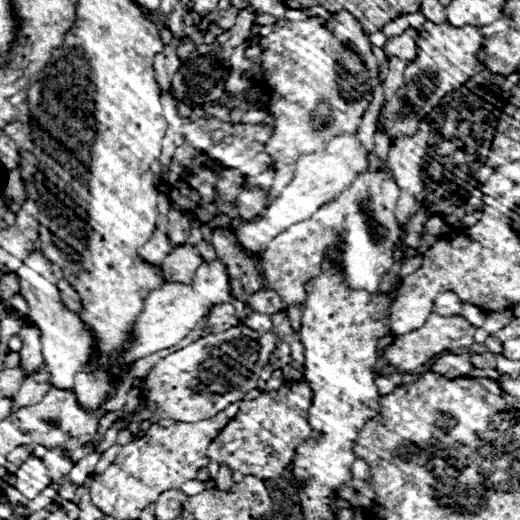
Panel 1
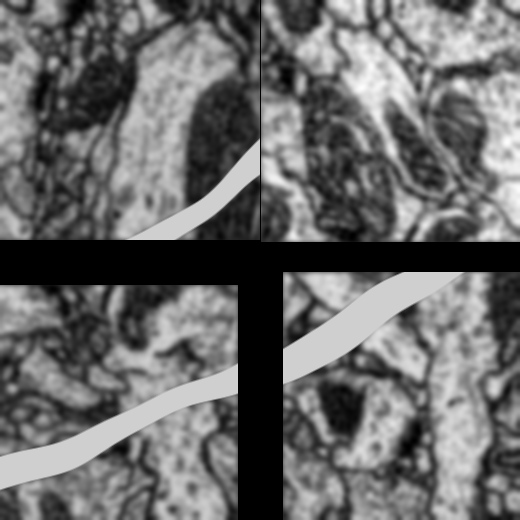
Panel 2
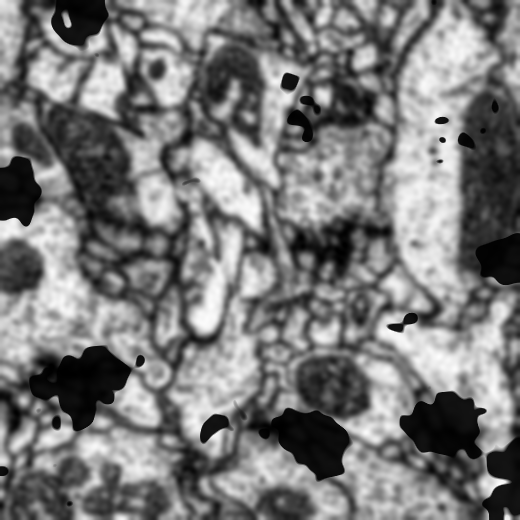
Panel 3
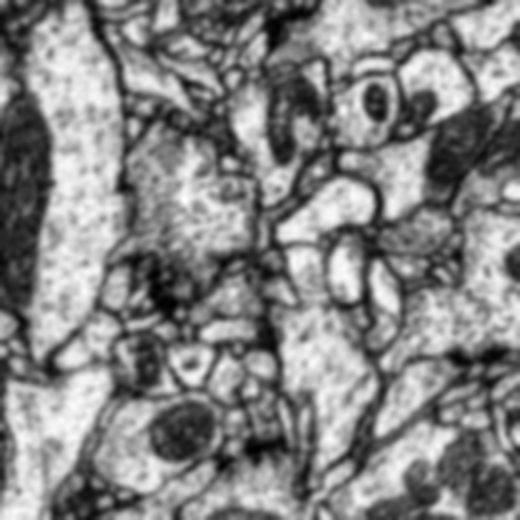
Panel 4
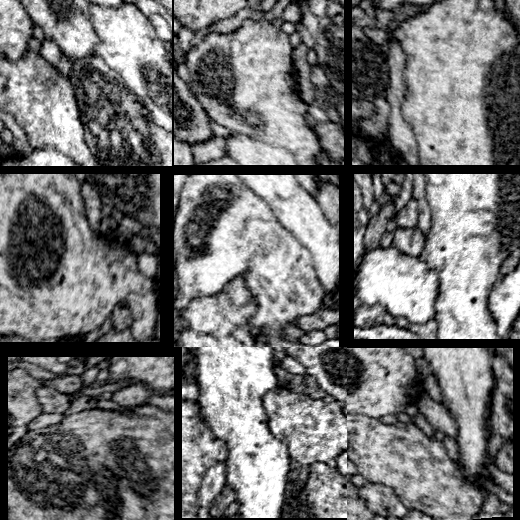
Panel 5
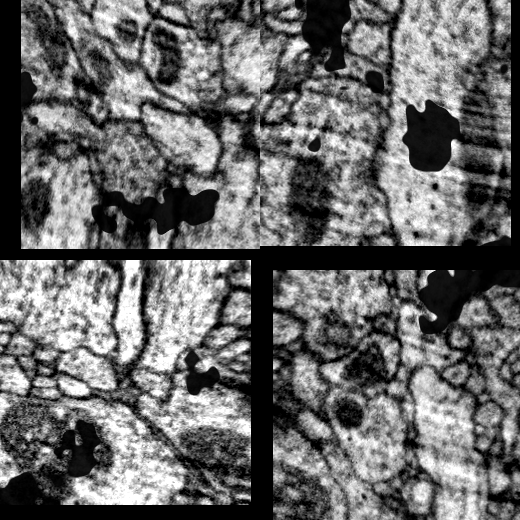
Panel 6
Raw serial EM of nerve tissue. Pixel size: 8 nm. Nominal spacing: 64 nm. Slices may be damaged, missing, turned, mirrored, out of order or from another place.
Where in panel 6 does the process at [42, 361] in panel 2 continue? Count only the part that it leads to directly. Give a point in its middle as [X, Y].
[98, 372]

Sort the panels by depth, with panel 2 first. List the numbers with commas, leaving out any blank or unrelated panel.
2, 5, 1, 3, 4, 6

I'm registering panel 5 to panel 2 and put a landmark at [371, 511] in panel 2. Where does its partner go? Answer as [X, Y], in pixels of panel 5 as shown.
[376, 452]

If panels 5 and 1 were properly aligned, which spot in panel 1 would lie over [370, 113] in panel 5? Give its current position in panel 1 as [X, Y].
[200, 123]

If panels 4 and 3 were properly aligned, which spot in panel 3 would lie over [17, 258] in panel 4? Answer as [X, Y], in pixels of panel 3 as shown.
[483, 223]

